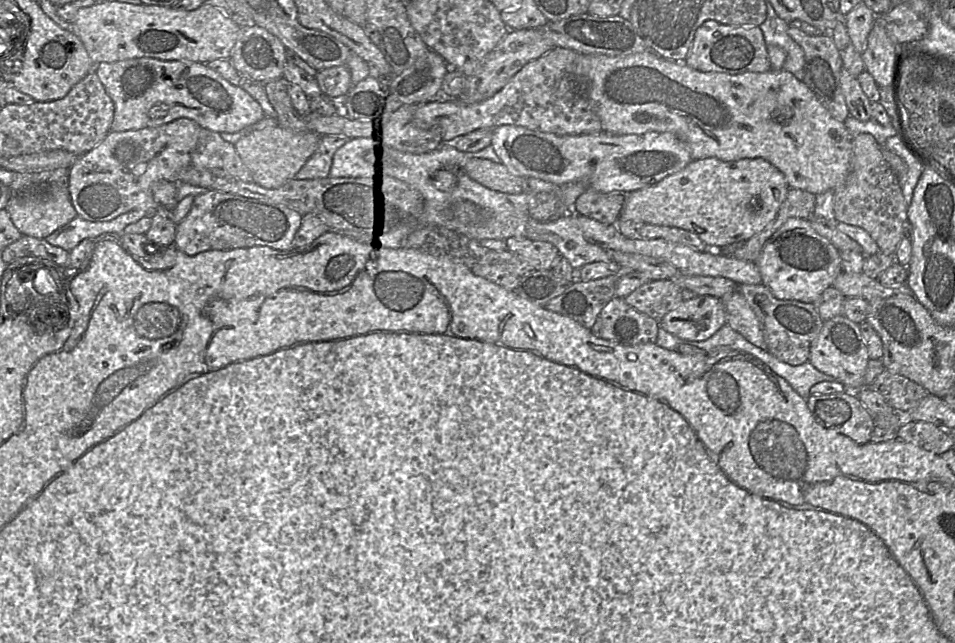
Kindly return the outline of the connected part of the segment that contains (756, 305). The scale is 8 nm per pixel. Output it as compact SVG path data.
M738 284L737 291L745 297L760 322L766 350L779 360L793 366L807 362L811 342L820 332L824 322L814 304L797 300L779 300L763 284Z

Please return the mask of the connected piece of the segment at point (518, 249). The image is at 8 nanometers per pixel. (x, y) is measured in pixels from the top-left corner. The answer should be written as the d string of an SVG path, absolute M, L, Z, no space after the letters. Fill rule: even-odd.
M514 237L508 238L505 242L508 251L526 260L536 270L550 270L555 259L560 256L558 249L548 242Z

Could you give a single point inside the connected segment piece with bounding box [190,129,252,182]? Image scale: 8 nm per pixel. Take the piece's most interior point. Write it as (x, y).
(211, 152)

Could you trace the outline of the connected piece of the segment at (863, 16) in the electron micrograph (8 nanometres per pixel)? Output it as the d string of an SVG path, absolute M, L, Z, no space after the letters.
M863 2L858 4L854 9L844 17L851 42L859 54L863 54L866 47L869 33L875 23L877 15Z

